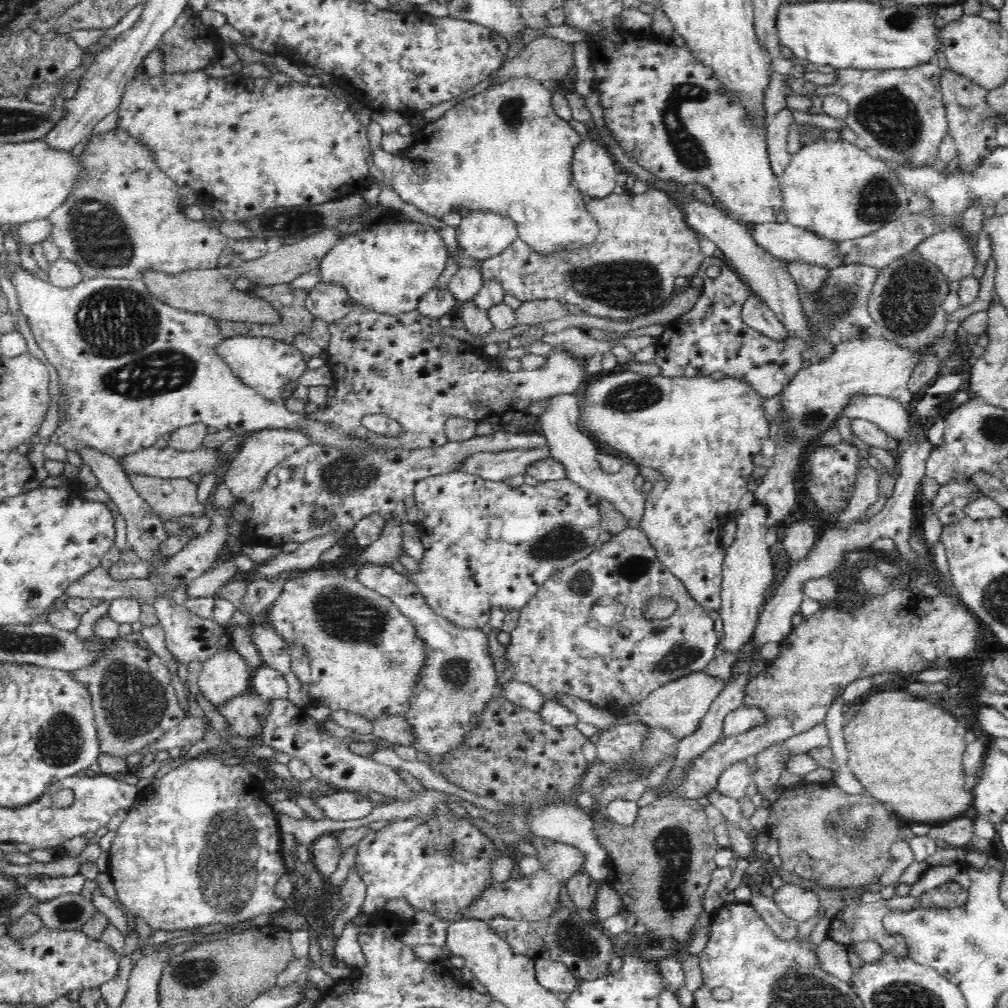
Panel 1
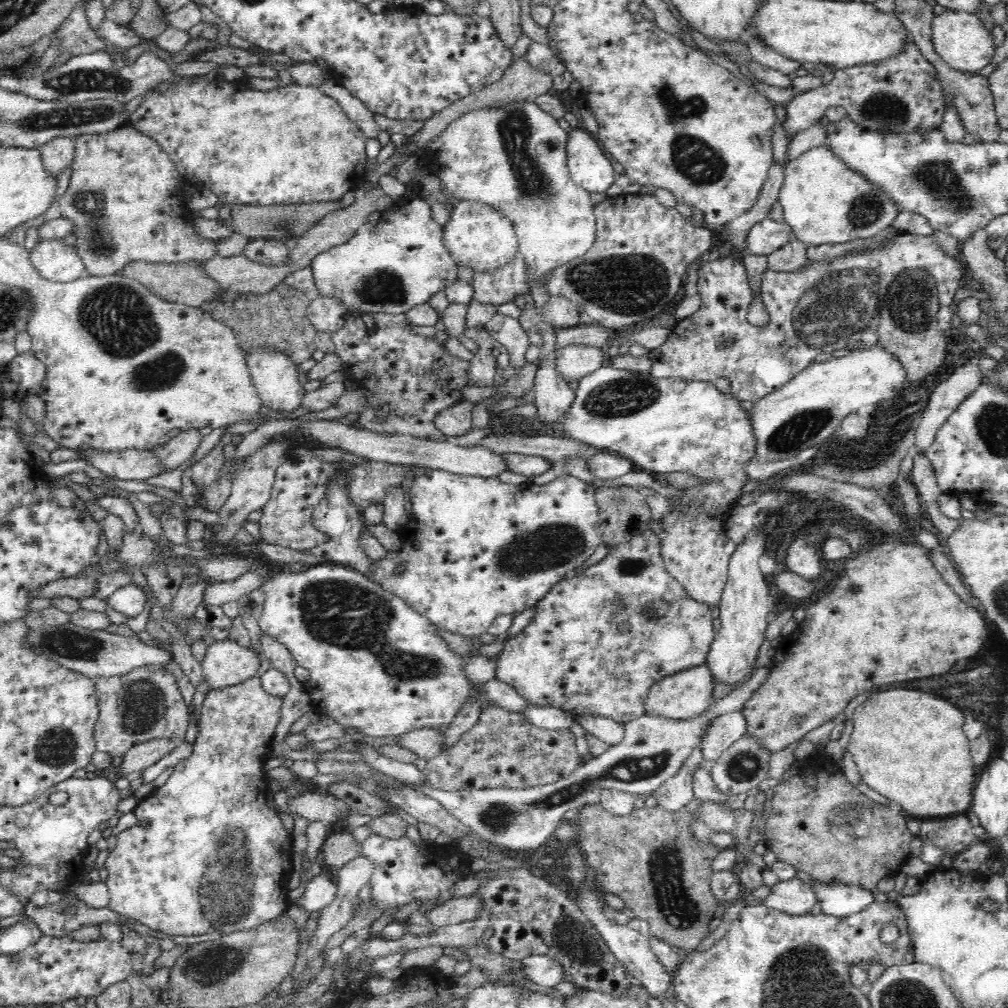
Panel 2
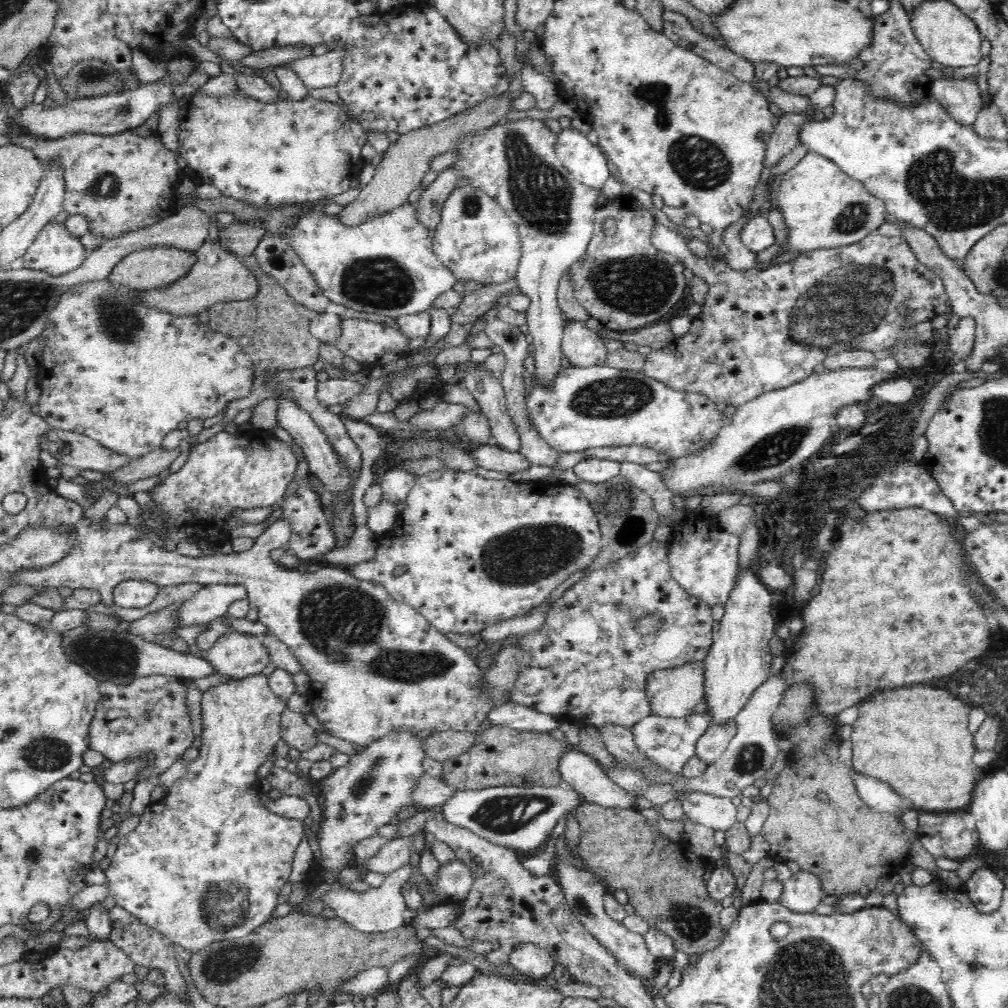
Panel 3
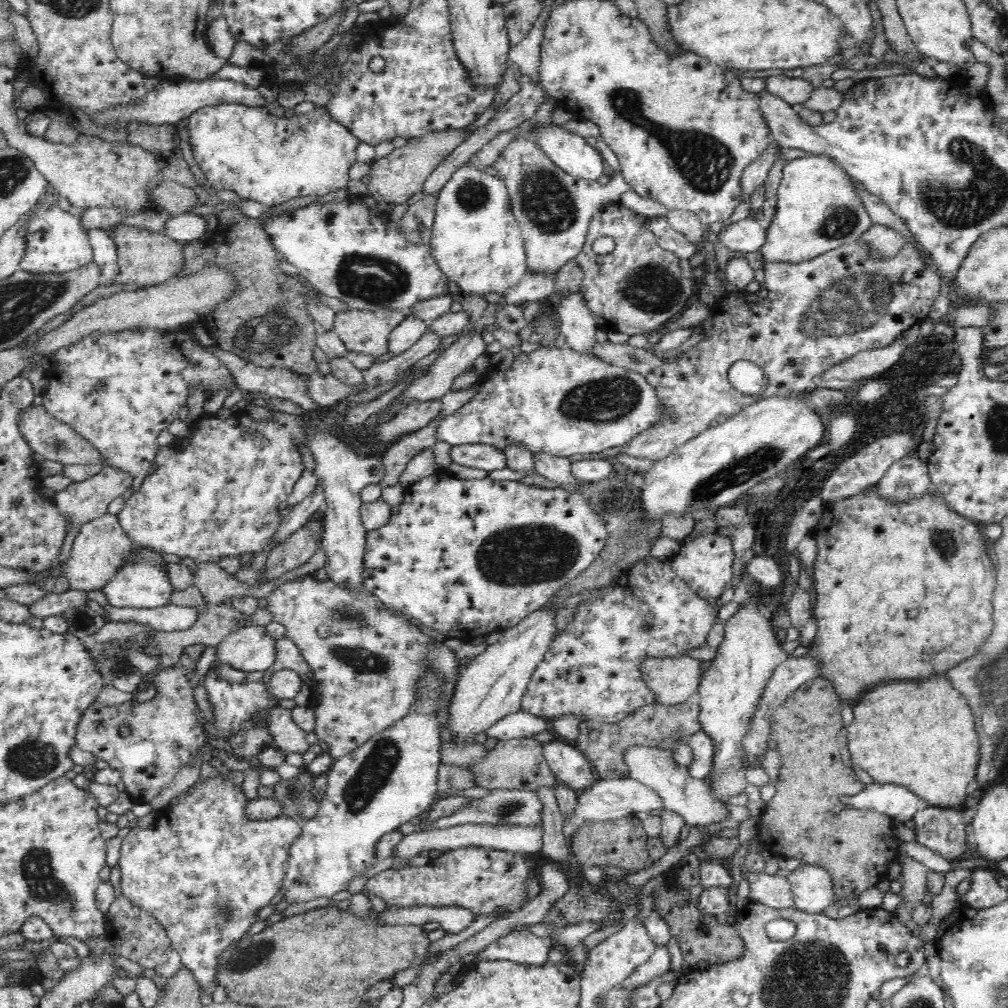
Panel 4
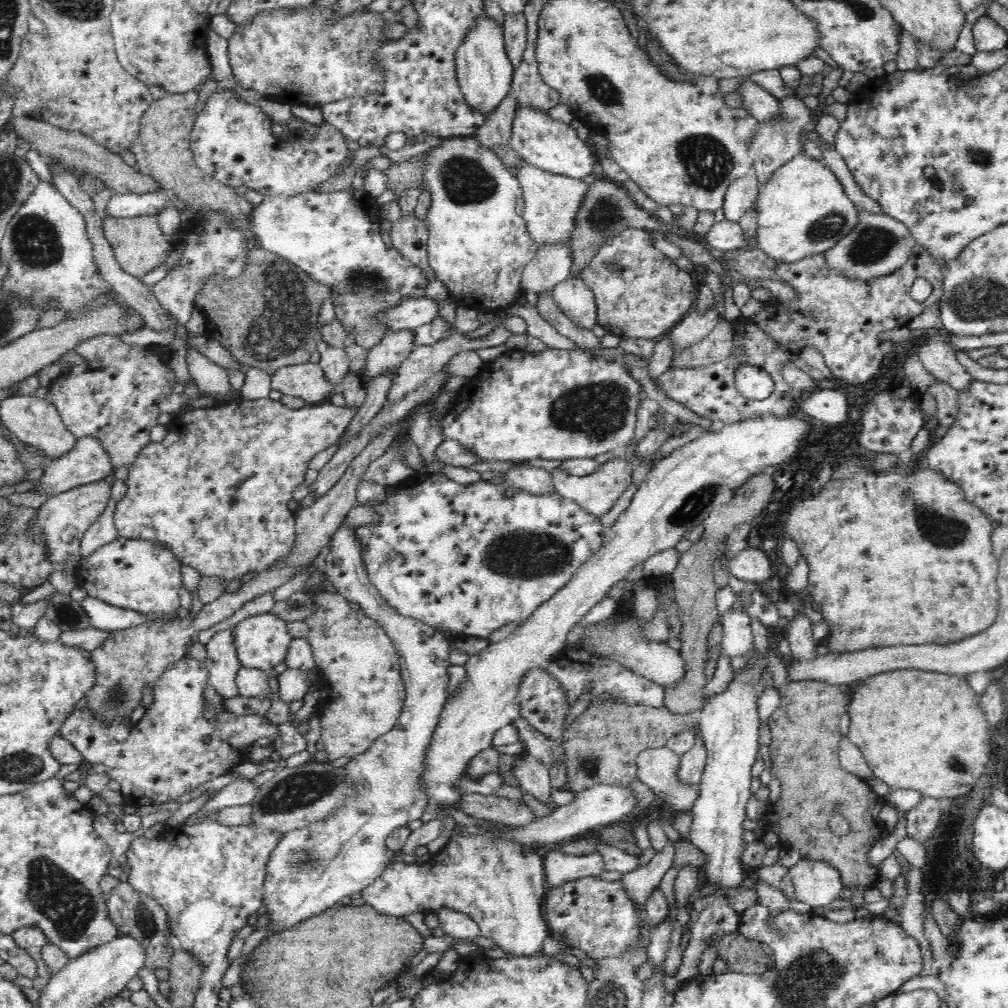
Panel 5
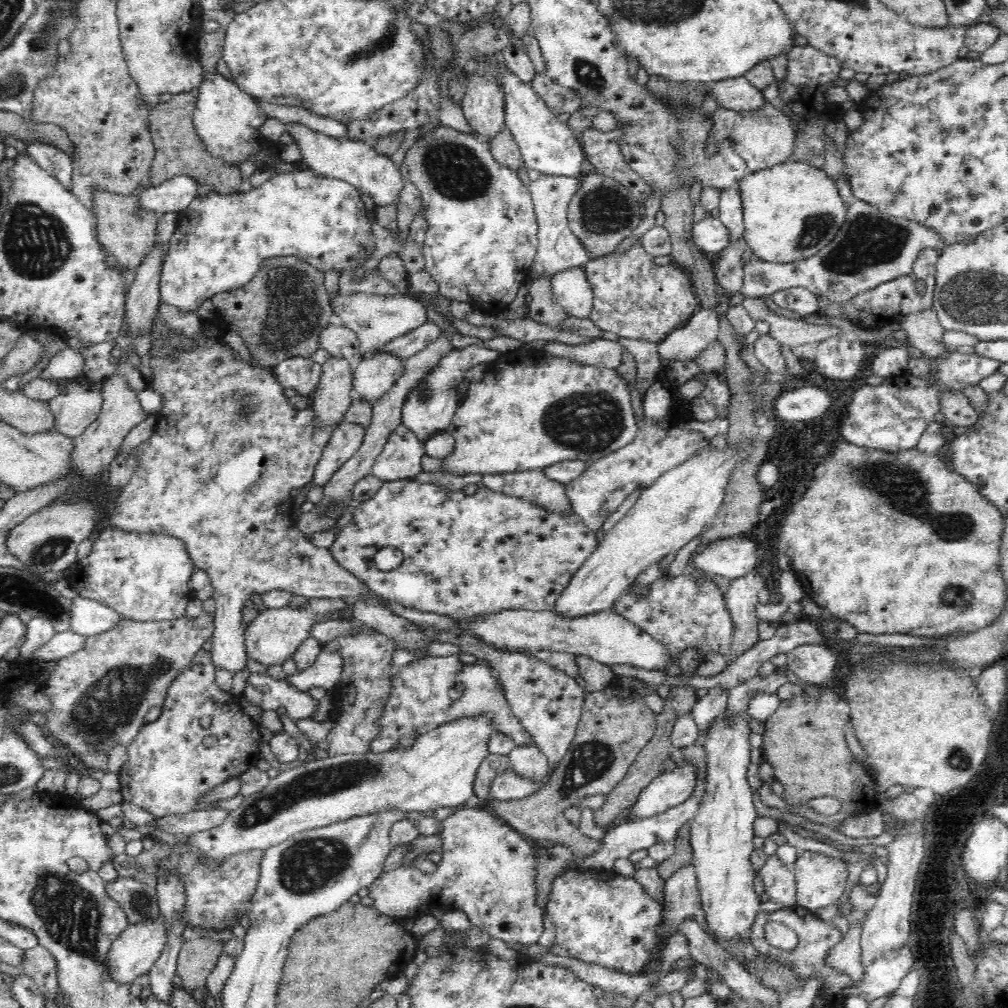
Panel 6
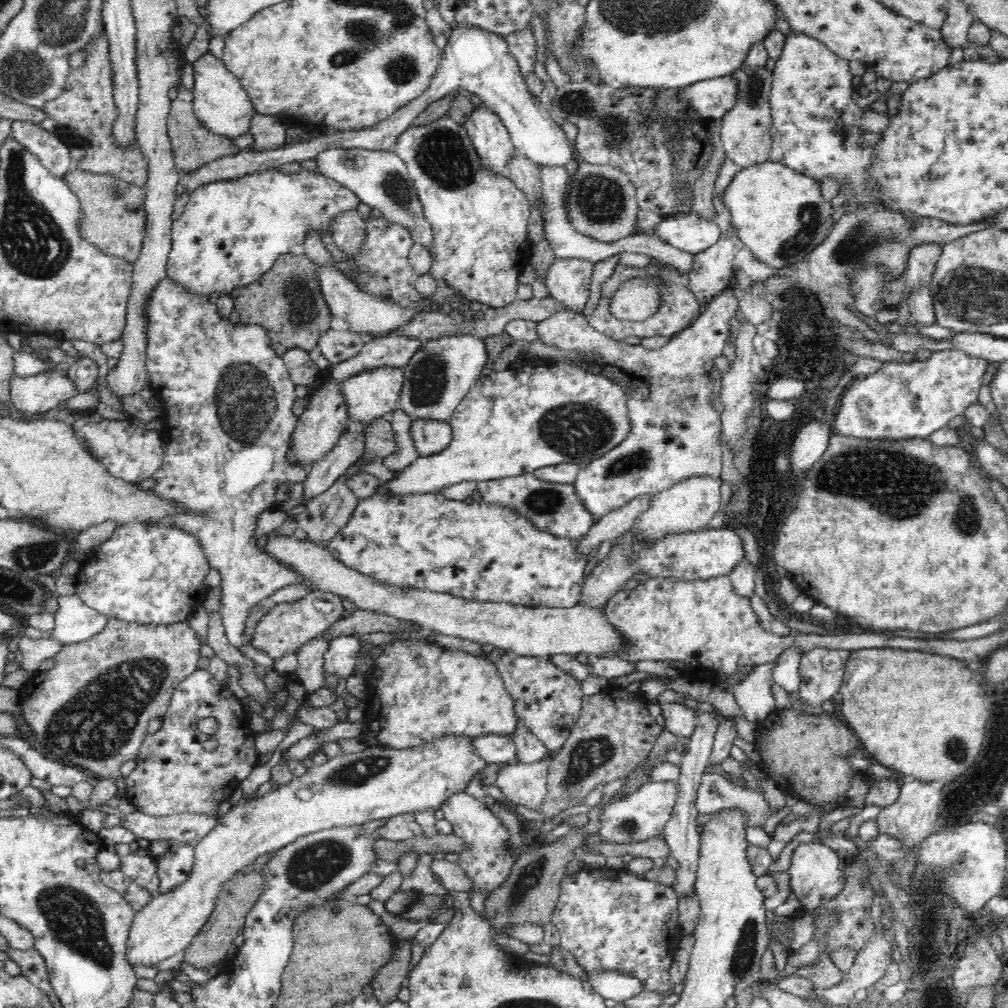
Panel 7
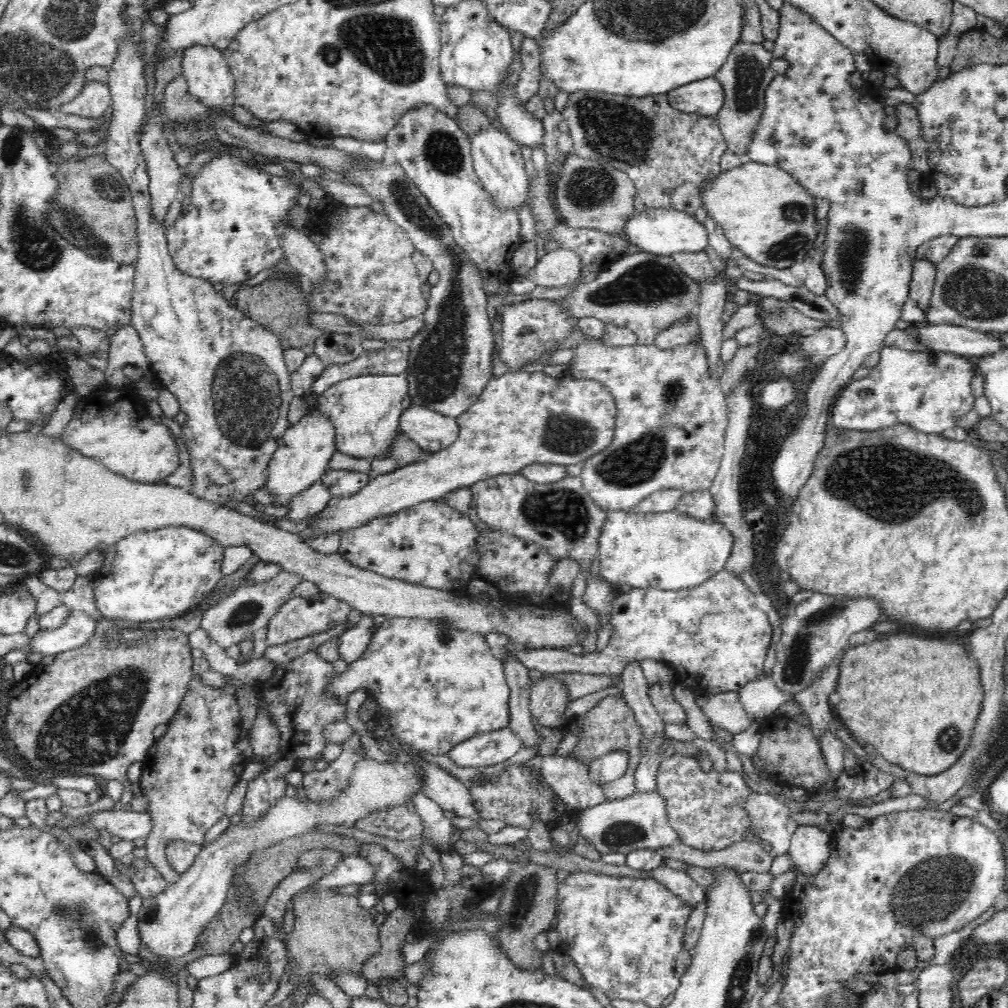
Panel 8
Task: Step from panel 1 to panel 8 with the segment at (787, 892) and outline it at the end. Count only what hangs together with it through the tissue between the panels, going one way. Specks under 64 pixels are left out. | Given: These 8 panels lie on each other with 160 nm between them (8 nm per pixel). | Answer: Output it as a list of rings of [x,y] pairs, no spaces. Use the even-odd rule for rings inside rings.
[[[800,825],[792,835],[789,855],[796,872],[814,879],[831,856],[832,835],[814,825]]]

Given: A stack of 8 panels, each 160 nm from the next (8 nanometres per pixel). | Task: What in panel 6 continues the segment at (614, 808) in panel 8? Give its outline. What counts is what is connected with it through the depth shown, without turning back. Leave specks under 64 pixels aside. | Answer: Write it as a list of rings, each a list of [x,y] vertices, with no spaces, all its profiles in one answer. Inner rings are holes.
[[[688,762],[673,771],[662,773],[642,790],[622,822],[633,821],[678,806],[690,798],[696,788],[696,764]]]

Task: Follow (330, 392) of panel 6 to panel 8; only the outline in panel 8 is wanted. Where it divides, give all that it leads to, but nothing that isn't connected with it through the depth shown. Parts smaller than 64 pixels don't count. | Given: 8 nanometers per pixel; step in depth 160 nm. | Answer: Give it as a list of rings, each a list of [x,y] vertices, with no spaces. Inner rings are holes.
[[[318,410],[312,414],[308,413],[280,438],[279,448],[272,454],[272,460],[268,464],[264,484],[276,501],[273,504],[274,508],[288,506],[296,494],[316,482],[329,469],[328,462],[338,450],[337,427],[330,417]]]

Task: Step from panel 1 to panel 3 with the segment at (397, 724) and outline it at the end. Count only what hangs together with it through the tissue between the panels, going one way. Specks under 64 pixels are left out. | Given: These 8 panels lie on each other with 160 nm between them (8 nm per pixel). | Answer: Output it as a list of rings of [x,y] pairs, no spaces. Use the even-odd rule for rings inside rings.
[[[445,730],[436,731],[421,740],[423,753],[428,758],[444,762],[459,755],[472,746],[475,731]]]

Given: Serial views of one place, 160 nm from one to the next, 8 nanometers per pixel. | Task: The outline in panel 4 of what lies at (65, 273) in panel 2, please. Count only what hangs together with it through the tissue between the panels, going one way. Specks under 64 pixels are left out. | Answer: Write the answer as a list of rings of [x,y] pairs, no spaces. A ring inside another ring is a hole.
[[[59,206],[40,210],[28,226],[26,254],[19,268],[31,273],[63,273],[88,264],[93,259],[93,250],[87,232],[80,226],[78,214],[65,211]]]

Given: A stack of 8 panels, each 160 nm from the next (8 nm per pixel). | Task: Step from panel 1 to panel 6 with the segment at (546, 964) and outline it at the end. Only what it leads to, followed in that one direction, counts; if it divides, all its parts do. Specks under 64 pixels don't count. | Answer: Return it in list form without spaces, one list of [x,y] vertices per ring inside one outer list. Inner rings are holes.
[[[480,806],[460,808],[443,820],[442,826],[440,837],[443,856],[436,870],[432,874],[425,874],[412,866],[402,865],[396,870],[383,872],[369,887],[372,907],[380,915],[400,920],[417,918],[435,910],[460,910],[466,914],[472,925],[484,930],[490,938],[503,940],[507,944],[537,944],[538,938],[544,932],[545,908],[539,906],[537,897],[537,857],[523,834],[512,830],[511,826]]]

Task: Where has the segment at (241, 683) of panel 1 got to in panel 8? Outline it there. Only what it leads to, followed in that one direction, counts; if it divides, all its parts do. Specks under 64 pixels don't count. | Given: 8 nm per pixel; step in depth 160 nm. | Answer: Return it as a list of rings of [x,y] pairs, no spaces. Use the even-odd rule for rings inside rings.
[[[318,593],[310,598],[290,597],[275,612],[275,615],[269,620],[268,632],[266,632],[266,644],[270,646],[279,646],[286,642],[304,638],[314,633],[332,628],[338,623],[346,621],[348,613],[352,610],[351,606],[338,598],[334,598],[326,593]]]

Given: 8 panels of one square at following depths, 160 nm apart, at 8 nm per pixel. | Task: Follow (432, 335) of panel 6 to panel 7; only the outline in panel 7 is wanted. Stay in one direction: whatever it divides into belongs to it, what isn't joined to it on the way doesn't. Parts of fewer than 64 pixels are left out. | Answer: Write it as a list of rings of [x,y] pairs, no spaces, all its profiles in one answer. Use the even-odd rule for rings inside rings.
[[[390,334],[368,340],[358,354],[340,363],[332,363],[333,380],[344,382],[360,372],[382,366],[406,367],[410,359],[422,348],[422,340],[408,335]]]

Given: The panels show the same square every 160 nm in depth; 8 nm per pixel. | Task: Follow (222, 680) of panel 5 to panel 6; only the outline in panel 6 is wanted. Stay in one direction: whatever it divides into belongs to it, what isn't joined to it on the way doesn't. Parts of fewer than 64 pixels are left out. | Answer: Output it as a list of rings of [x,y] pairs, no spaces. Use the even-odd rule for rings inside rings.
[[[162,304],[158,308],[158,322],[153,322],[151,326],[151,342],[156,345],[168,345],[161,336],[163,332],[170,327],[174,333],[184,333],[188,337],[194,339],[194,348],[192,350],[177,350],[179,352],[174,356],[174,358],[166,358],[166,361],[162,361],[161,358],[152,358],[149,361],[150,369],[152,371],[152,378],[149,378],[148,384],[153,386],[155,390],[158,390],[161,394],[164,394],[165,402],[164,409],[157,416],[157,427],[155,428],[154,434],[151,438],[148,438],[144,443],[140,444],[135,451],[135,459],[137,460],[137,467],[133,470],[133,475],[131,476],[130,482],[120,491],[119,496],[115,499],[114,503],[114,514],[112,518],[108,519],[111,523],[109,528],[116,528],[124,530],[125,532],[132,533],[154,533],[154,534],[166,534],[167,536],[172,536],[181,540],[183,542],[185,552],[192,559],[195,569],[203,570],[208,573],[213,586],[213,599],[216,601],[215,604],[215,618],[214,624],[215,629],[212,633],[212,654],[211,663],[220,670],[225,670],[231,676],[236,676],[240,670],[244,670],[246,667],[246,662],[248,662],[248,656],[246,653],[245,638],[244,638],[244,624],[242,624],[242,608],[245,602],[250,599],[252,594],[258,593],[262,594],[267,590],[284,590],[293,595],[302,595],[312,598],[348,598],[349,600],[356,600],[362,595],[369,597],[370,590],[364,585],[360,580],[358,580],[350,571],[346,570],[336,559],[334,555],[330,553],[329,548],[318,548],[311,544],[307,536],[298,528],[298,526],[293,526],[294,521],[294,498],[292,498],[292,490],[294,488],[303,488],[310,481],[313,480],[316,466],[324,450],[328,447],[331,442],[332,436],[335,434],[336,428],[341,424],[340,421],[335,422],[336,424],[319,424],[316,421],[317,415],[312,411],[298,412],[295,411],[292,405],[290,405],[289,399],[285,397],[284,389],[276,383],[274,379],[273,368],[264,368],[262,365],[258,365],[256,361],[252,359],[252,362],[248,364],[239,355],[238,352],[234,351],[232,348],[228,347],[227,343],[220,337],[210,338],[206,335],[205,324],[207,323],[201,316],[196,312],[180,312],[176,310],[173,306],[166,306]],[[278,436],[278,440],[282,440],[282,458],[268,458],[264,456],[258,464],[260,468],[256,470],[256,458],[250,460],[248,458],[232,458],[232,456],[238,456],[240,452],[244,450],[258,450],[258,448],[272,448],[272,452],[278,452],[278,442],[270,442],[270,438]],[[222,468],[222,472],[220,472]],[[264,470],[270,472],[270,476],[264,474]],[[266,476],[266,478],[262,478]]]

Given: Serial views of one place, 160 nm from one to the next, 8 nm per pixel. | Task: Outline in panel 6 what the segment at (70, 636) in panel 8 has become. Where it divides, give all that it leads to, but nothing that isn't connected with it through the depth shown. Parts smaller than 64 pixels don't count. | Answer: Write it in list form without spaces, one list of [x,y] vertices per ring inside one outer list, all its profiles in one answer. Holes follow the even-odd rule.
[[[72,599],[72,631],[92,636],[112,630],[122,622],[122,615],[96,600]]]

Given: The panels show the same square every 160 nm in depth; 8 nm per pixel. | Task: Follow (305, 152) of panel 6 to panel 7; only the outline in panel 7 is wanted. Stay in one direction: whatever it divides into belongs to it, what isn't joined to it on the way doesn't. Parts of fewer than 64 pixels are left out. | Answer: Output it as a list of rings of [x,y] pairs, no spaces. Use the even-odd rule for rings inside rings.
[[[329,147],[315,156],[318,172],[346,187],[360,198],[364,204],[378,208],[383,217],[408,226],[412,239],[429,248],[432,233],[421,212],[421,204],[413,186],[413,180],[401,158],[391,150],[366,150],[356,147]]]

